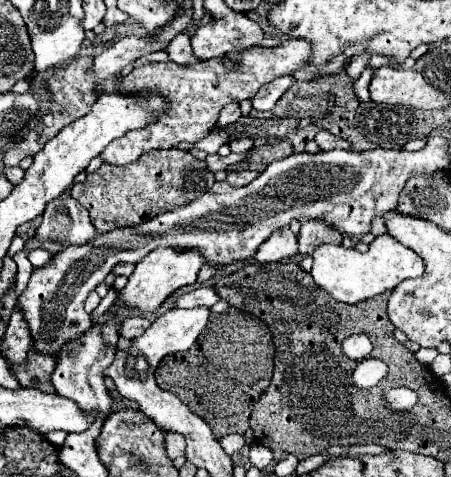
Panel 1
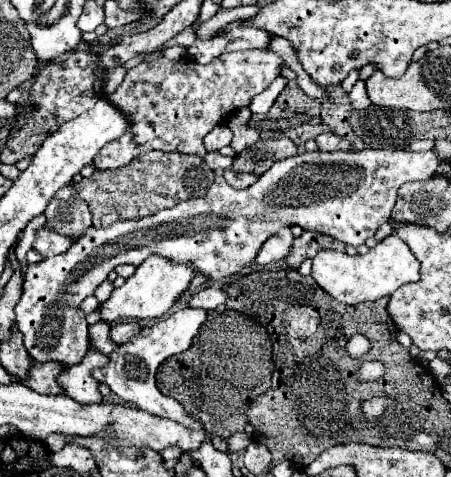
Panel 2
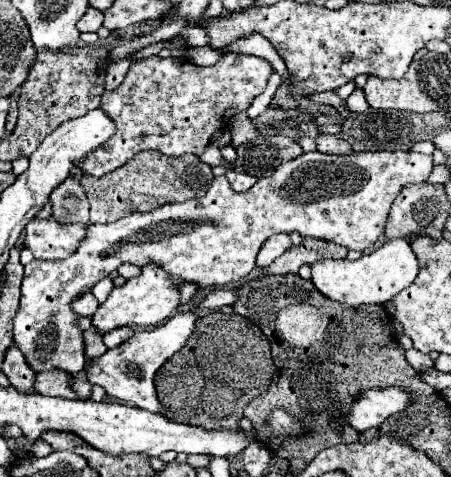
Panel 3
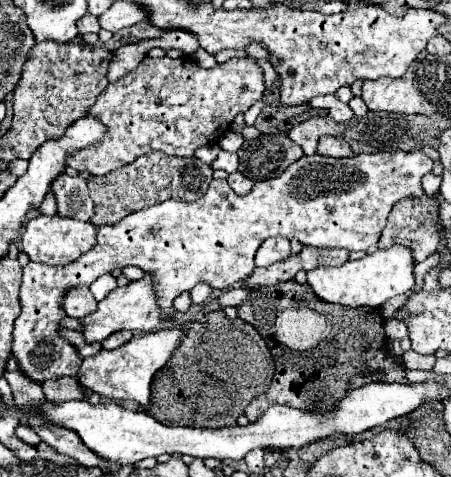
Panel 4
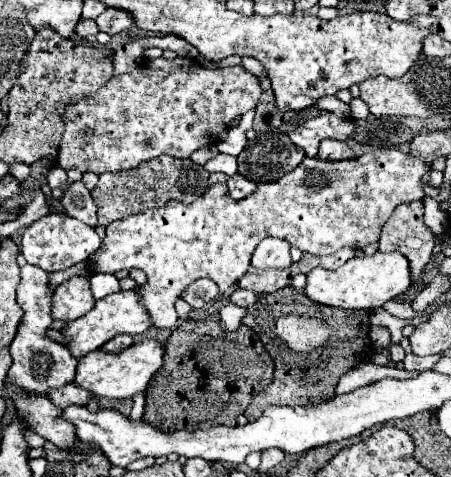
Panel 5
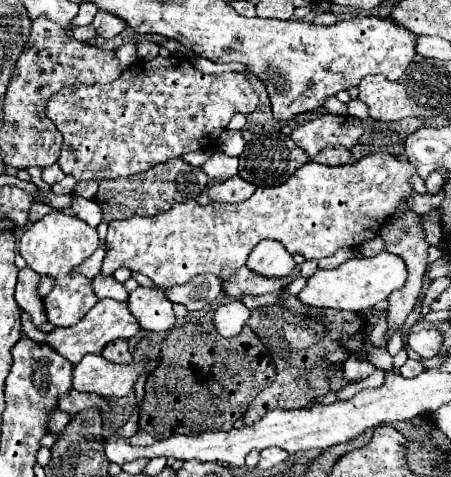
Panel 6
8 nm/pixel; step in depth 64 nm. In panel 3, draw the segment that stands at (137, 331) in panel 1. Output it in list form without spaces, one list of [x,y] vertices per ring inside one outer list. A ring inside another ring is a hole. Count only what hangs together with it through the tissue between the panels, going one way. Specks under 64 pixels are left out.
[[[130,326],[114,328],[114,330],[110,330],[110,332],[104,334],[104,344],[106,344],[108,348],[116,348],[116,346],[120,346],[122,342],[126,342],[132,334],[134,334],[134,330],[132,330]]]

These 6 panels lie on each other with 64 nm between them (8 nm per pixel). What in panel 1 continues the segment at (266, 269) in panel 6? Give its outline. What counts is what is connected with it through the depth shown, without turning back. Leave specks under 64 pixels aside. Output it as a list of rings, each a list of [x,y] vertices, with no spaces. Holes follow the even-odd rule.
[[[284,226],[260,244],[254,258],[258,262],[278,262],[282,258],[292,258],[296,254],[298,254],[298,238],[288,226]]]

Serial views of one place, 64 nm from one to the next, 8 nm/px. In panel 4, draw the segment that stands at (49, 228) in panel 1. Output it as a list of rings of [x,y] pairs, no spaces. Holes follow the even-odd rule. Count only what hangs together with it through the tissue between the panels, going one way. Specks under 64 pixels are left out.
[[[60,176],[52,182],[52,192],[56,196],[58,214],[88,222],[94,212],[92,198],[88,196],[86,180],[80,176]]]

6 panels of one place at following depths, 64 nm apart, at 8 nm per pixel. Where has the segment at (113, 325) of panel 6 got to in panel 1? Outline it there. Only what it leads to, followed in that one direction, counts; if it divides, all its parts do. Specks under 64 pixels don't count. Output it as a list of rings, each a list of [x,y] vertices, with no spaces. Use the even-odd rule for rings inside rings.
[[[172,246],[156,248],[136,264],[134,272],[128,278],[126,288],[118,294],[118,302],[138,306],[140,310],[146,310],[146,312],[154,312],[174,290],[186,284],[194,284],[204,262],[206,260],[198,248],[190,248],[190,250],[178,250]]]

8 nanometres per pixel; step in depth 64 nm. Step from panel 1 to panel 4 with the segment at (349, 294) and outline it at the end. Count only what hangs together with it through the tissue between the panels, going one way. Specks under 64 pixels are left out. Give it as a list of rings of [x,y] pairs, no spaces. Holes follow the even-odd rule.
[[[394,244],[386,250],[376,250],[360,260],[348,260],[342,266],[318,266],[308,272],[308,284],[326,302],[342,306],[382,306],[388,298],[408,292],[414,286],[414,258],[404,244]]]

